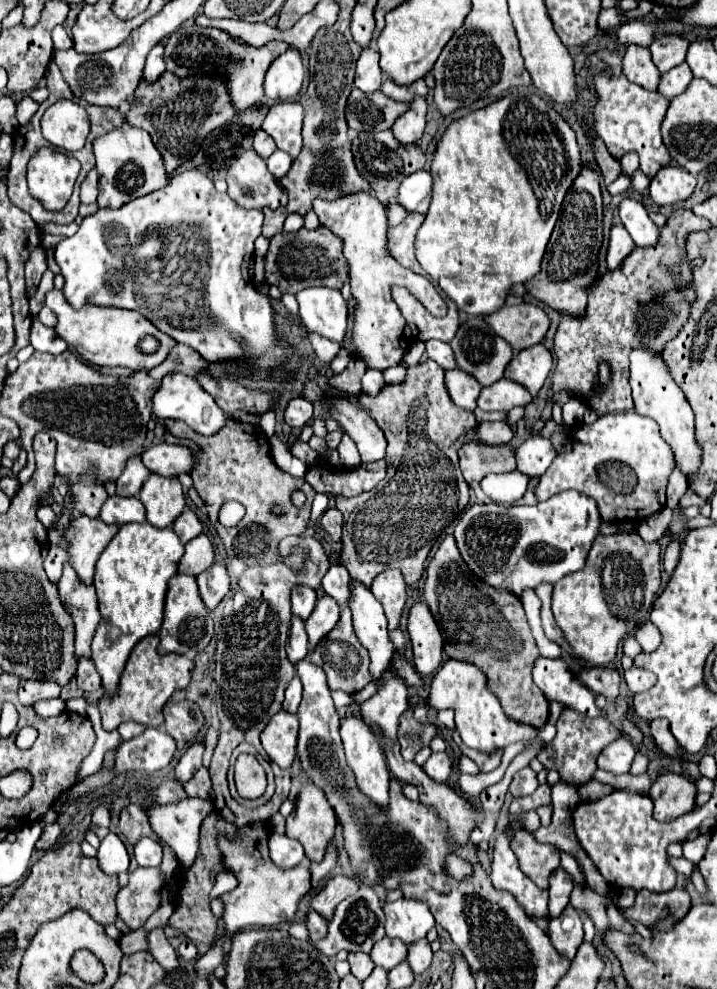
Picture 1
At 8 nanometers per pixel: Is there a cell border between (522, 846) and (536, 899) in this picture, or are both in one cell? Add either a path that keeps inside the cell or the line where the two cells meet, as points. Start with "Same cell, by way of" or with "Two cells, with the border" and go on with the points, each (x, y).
Two cells, with the border (510, 840), (510, 847), (517, 857), (519, 868), (539, 888), (548, 890)

